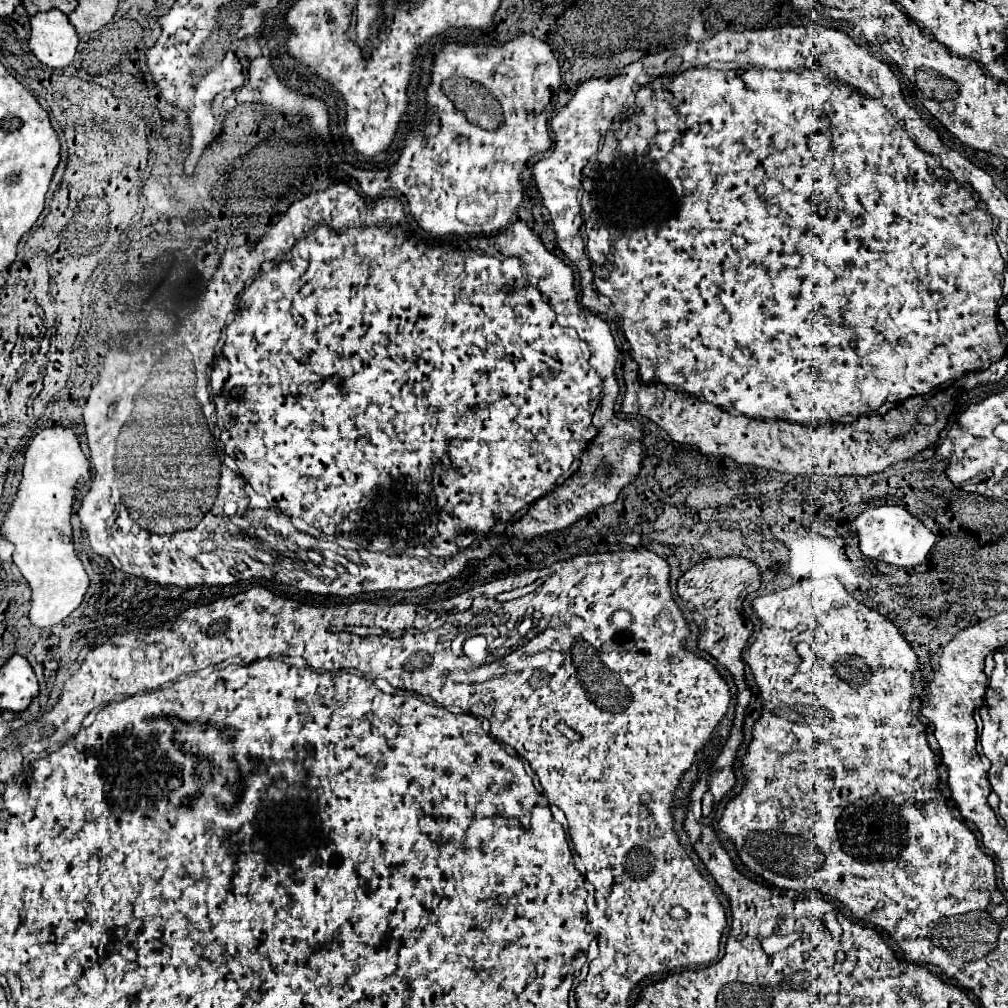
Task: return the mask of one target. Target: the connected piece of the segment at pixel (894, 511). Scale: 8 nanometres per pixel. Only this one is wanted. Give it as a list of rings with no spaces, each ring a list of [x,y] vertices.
[[[879,506],[879,508],[865,510],[863,514],[857,516],[855,528],[859,532],[861,552],[869,558],[879,558],[893,566],[909,568],[925,562],[929,550],[935,544],[935,534],[927,530],[915,516],[911,516],[901,506]]]

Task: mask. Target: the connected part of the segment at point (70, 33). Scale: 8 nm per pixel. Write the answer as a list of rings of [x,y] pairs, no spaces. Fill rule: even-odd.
[[[59,10],[31,16],[29,48],[49,68],[67,68],[77,52],[79,36],[69,18]]]

